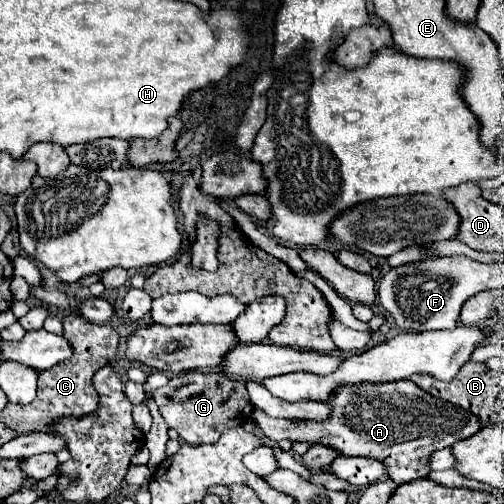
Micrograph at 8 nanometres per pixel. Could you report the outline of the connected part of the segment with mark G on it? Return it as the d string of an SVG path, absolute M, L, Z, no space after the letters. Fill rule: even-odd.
M194 370L175 375L152 396L168 428L174 428L184 444L214 444L226 428L246 424L254 410L246 398L246 384L226 380L218 372Z

